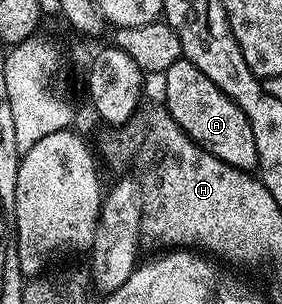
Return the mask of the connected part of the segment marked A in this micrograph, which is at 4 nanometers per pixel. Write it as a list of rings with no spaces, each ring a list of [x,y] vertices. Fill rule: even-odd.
[[[186,58],[174,61],[170,69],[162,76],[164,82],[163,106],[174,117],[177,125],[195,141],[202,149],[206,149],[214,157],[226,161],[226,165],[236,167],[239,171],[249,173],[257,170],[258,149],[254,145],[254,133],[250,133],[250,121],[246,121],[246,113],[206,77]]]

